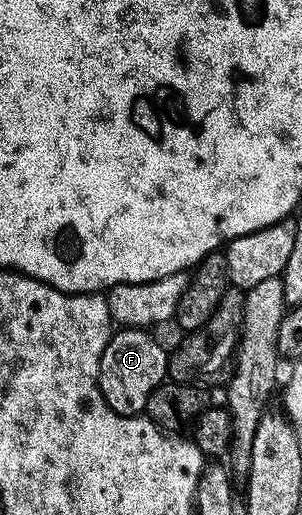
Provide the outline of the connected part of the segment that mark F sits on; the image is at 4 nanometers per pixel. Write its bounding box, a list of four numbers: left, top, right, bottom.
[97,328,168,418]

